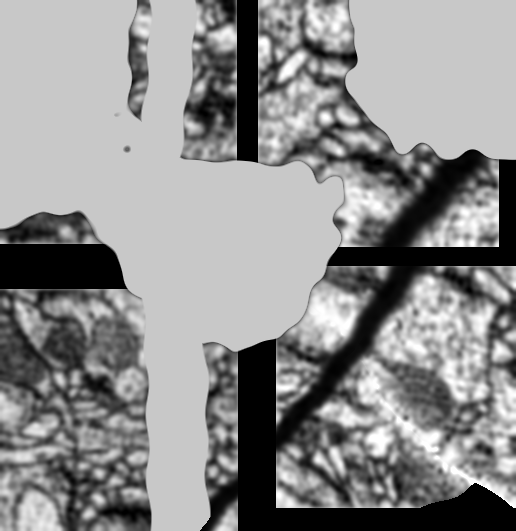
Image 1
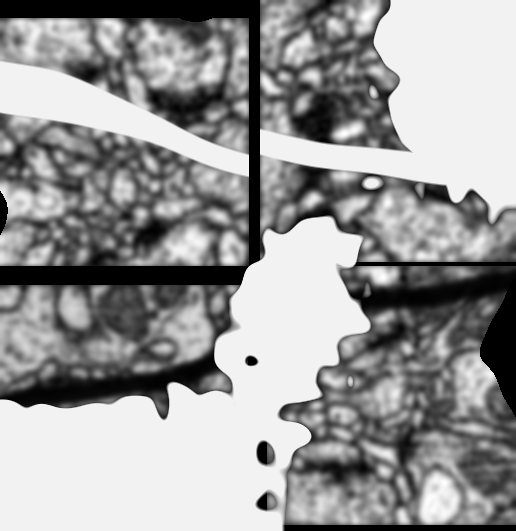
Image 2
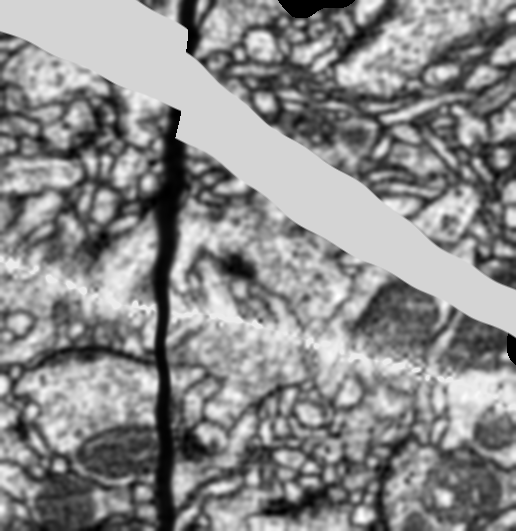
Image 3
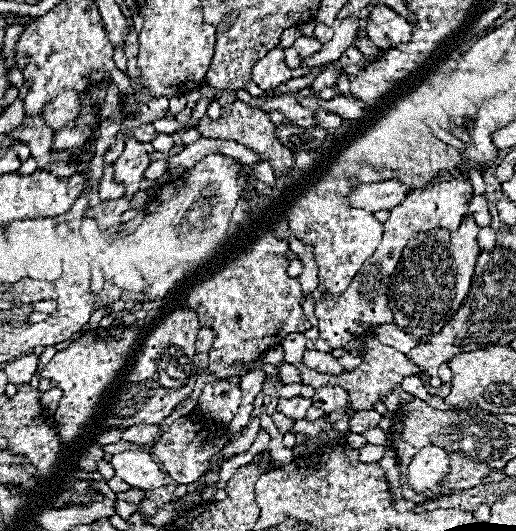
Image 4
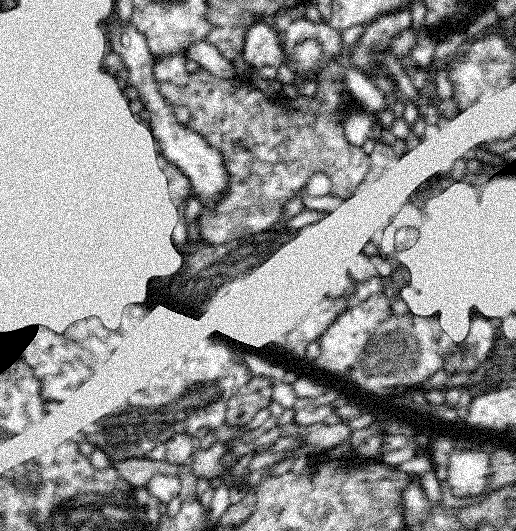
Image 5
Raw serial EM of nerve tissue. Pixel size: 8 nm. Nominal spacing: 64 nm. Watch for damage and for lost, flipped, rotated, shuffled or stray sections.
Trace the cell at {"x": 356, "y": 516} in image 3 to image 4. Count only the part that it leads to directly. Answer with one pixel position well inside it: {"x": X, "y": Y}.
{"x": 370, "y": 454}

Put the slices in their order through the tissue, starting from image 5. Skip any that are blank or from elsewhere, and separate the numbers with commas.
5, 1, 2, 4, 3

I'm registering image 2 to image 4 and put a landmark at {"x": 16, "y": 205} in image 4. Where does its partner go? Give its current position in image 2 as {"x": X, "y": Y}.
{"x": 18, "y": 206}

